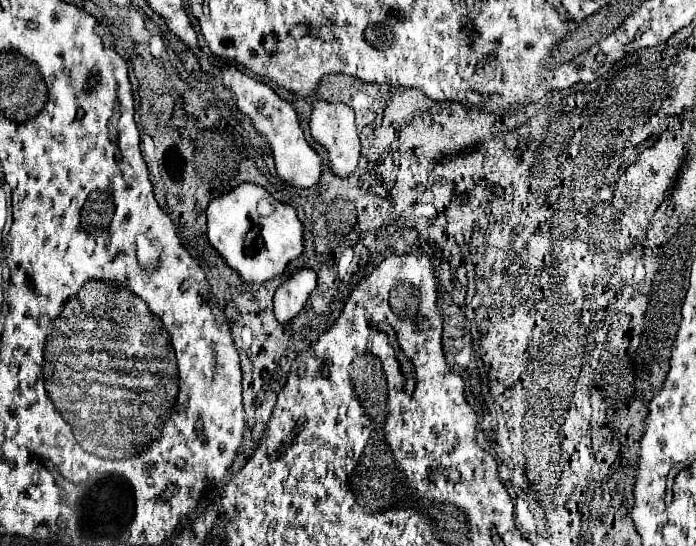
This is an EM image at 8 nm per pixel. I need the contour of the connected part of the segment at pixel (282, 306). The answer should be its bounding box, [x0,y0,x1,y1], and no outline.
[273,268,317,324]

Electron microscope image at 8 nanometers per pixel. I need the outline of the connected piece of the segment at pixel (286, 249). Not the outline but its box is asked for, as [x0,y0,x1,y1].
[207,184,303,284]

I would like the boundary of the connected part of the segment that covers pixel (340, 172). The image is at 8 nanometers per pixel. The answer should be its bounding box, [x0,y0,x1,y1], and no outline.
[310,100,361,178]

